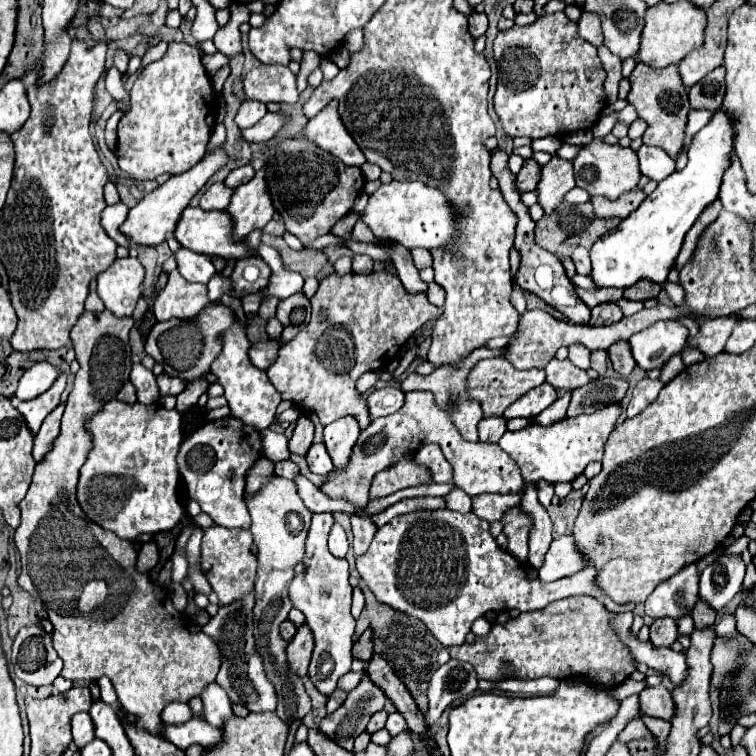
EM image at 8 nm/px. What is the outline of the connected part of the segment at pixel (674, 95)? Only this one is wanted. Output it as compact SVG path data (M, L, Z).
M638 62L634 72L630 74L630 92L628 92L628 102L636 108L638 118L642 118L648 128L642 136L646 146L660 146L664 148L672 158L682 150L684 146L684 128L686 128L686 118L690 112L688 106L688 92L680 80L678 68L676 66L666 66L666 68L650 68L648 64Z

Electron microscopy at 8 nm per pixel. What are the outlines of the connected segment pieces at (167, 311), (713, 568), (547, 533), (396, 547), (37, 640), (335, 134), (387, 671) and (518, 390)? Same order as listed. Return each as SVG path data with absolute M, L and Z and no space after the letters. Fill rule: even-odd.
M174 270L168 274L168 284L154 300L154 316L158 322L170 318L192 320L210 304L214 302L208 298L206 284L192 284L184 280L178 270Z
M738 554L716 558L700 576L700 596L714 608L724 608L740 590L746 564Z
M528 484L526 492L524 492L524 500L520 502L520 506L534 520L534 528L532 528L532 536L530 536L530 560L528 562L534 570L540 570L540 566L544 564L544 556L550 548L550 542L552 542L552 522L548 518L546 508L538 502L534 484Z
M448 508L444 510L418 510L410 512L404 516L392 518L388 524L378 528L368 552L356 560L356 568L366 582L366 586L374 592L376 600L382 604L388 604L392 608L398 608L400 612L406 612L410 616L416 616L426 624L426 628L436 636L436 640L450 648L450 646L460 646L466 642L466 636L470 632L470 626L476 618L484 616L486 612L500 612L500 610L512 610L518 608L520 612L530 612L530 610L540 610L548 602L568 598L568 596L578 596L578 594L592 594L598 598L606 610L610 612L622 612L622 610L634 610L634 604L616 604L600 592L594 584L596 570L594 568L584 568L572 576L560 578L556 582L540 584L540 580L528 580L524 566L506 550L502 550L494 536L490 534L488 522L480 520L476 514L460 514L452 512Z
M42 626L20 628L10 660L16 676L32 686L48 686L62 672L62 660L52 648L52 636Z
M332 100L326 108L322 108L322 112L318 112L306 124L304 136L316 146L340 158L346 166L362 166L366 162L362 150L352 140L352 136L348 136L348 130L344 128L336 100Z
M372 656L372 660L368 662L368 676L372 676L374 684L378 684L384 694L394 702L394 706L398 708L398 712L404 716L408 728L418 734L424 736L426 732L426 724L424 724L424 714L418 710L412 694L408 692L408 688L404 686L404 682L392 672L392 668L388 666L388 662L382 656Z
M488 358L488 360L480 360L476 364L476 368L470 370L470 374L466 378L466 392L472 400L480 402L480 406L484 410L484 418L504 416L504 410L512 402L516 402L528 390L540 386L544 380L546 380L544 370L516 370L504 358Z

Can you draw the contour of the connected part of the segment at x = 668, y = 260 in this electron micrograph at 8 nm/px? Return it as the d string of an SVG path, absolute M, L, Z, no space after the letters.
M726 110L714 112L710 122L692 138L692 144L690 144L690 150L688 150L688 164L682 170L676 170L674 174L664 178L658 184L658 188L650 196L646 196L646 200L638 206L638 210L634 210L626 220L622 220L610 234L596 240L596 244L590 250L590 258L592 258L592 280L596 282L598 288L614 286L614 288L624 290L624 288L636 284L642 278L652 280L652 282L664 282L666 280L666 276L668 276L670 268L674 266L674 260L680 252L680 246L684 242L686 232L692 228L692 224L704 212L704 208L710 206L720 194L722 176L732 164L730 156L734 152L734 136L736 136L734 124L736 122L730 118L730 114Z

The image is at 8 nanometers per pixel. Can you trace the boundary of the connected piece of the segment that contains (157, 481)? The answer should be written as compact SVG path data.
M110 400L88 422L88 430L94 436L94 448L88 454L86 464L80 470L78 500L86 516L106 530L112 530L124 540L134 540L140 534L154 534L172 530L184 516L184 508L178 500L180 474L176 466L176 454L182 442L182 416L178 410L166 410L162 404L126 404Z

